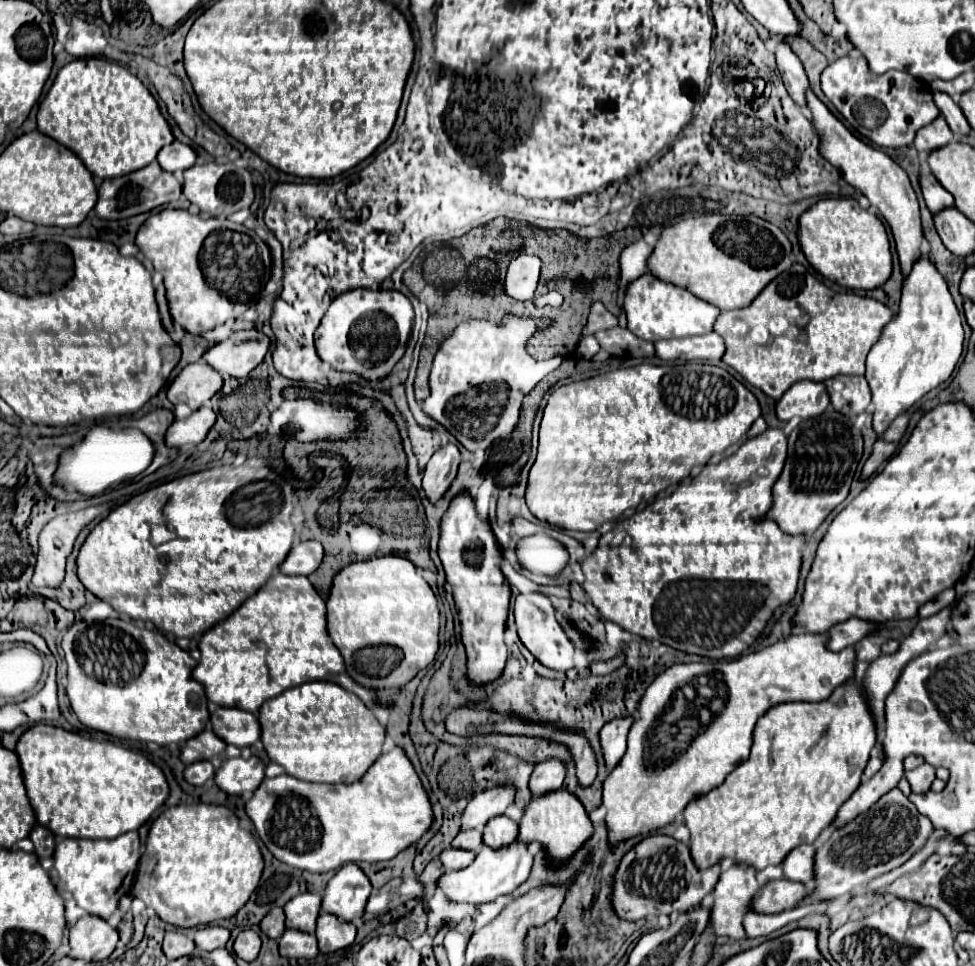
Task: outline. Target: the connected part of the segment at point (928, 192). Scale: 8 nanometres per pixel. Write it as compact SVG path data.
M920 172L920 188L922 188L924 200L926 200L926 206L930 208L930 212L938 212L938 210L954 204L954 198L940 186L940 182L932 174Z

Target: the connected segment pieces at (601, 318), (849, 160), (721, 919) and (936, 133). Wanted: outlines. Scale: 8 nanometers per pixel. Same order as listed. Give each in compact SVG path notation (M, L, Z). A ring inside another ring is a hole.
M594 304L592 310L590 310L590 316L588 316L588 324L586 324L586 332L592 334L592 332L598 332L598 330L608 330L608 328L614 328L618 326L618 318L610 312L606 312L604 306L598 306Z
M810 92L810 106L808 108L812 112L814 128L820 136L822 146L824 146L822 152L826 154L826 160L830 160L834 166L838 166L838 170L842 170L842 176L846 178L846 182L852 184L854 188L858 188L870 200L870 206L874 206L882 214L882 218L888 222L892 236L894 236L894 242L896 242L902 276L906 278L910 274L912 266L922 256L920 244L924 240L922 226L920 226L918 200L916 200L916 194L910 186L906 172L888 154L858 140L836 116L830 114L830 110L814 96L814 92Z
M732 864L720 874L714 888L714 906L710 922L718 936L728 936L730 940L744 938L742 916L748 912L750 898L760 888L756 880L756 870L742 864Z
M940 116L936 118L930 126L918 130L916 134L916 140L914 140L914 146L920 154L930 154L934 150L940 150L942 146L950 144L954 138L954 134L950 132L950 128L946 126L946 120Z

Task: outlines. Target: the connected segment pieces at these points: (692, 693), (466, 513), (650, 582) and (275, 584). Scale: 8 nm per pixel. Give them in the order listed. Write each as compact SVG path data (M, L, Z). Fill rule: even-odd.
M800 634L788 640L776 642L760 652L746 654L736 660L720 662L696 662L696 664L674 664L664 670L650 686L648 696L644 694L638 710L636 722L628 734L628 750L618 762L618 766L604 780L602 804L606 806L606 826L610 832L610 844L632 838L636 834L652 834L676 820L686 804L710 792L714 786L722 784L726 774L730 774L740 762L744 762L752 748L752 732L758 718L776 704L782 702L822 702L828 700L836 686L854 676L856 654L848 648L840 652L830 652L824 648L826 636L822 634ZM650 740L652 756L666 756L666 764L656 768L650 760Z
M468 492L456 494L442 516L438 556L442 560L446 580L454 586L454 602L458 606L462 624L462 642L468 654L468 676L474 684L490 682L500 676L508 656L504 644L504 624L508 616L510 586L500 572L494 534L490 532L490 526L478 516L474 500Z
M768 428L766 432L758 434L756 438L746 440L732 456L722 458L718 464L706 464L700 470L700 474L692 476L686 484L680 484L668 498L662 498L662 500L656 500L656 502L648 504L644 510L632 514L626 520L620 520L612 528L610 534L602 534L600 546L596 548L596 552L590 554L582 562L582 570L584 570L584 576L586 576L582 588L588 592L594 606L600 610L600 614L606 620L612 620L618 626L622 626L626 632L632 632L632 634L642 636L642 638L658 640L658 642L668 644L668 646L672 646L676 650L682 650L682 652L710 656L714 660L736 658L746 648L750 648L760 638L760 634L764 632L764 628L766 628L768 620L772 618L774 610L780 608L782 604L792 602L792 598L796 594L796 588L798 588L798 576L800 576L800 564L802 564L802 546L806 542L806 536L804 534L786 534L782 528L778 528L778 524L774 520L766 520L762 524L756 522L756 518L770 512L770 506L774 504L772 486L780 478L784 460L786 460L786 436L780 428Z
M276 572L264 584L264 588L260 588L254 596L250 596L248 602L244 602L244 606L240 606L234 614L230 614L230 618L226 618L226 622L214 626L214 630L202 636L200 654L202 658L194 668L194 678L204 686L208 700L222 706L238 706L242 710L250 710L256 714L266 700L282 694L288 688L312 680L328 680L328 682L336 682L348 692L354 692L372 710L392 708L390 704L394 696L392 690L364 688L356 680L352 680L350 674L346 672L342 654L334 646L326 630L326 602L314 590L314 586L306 576L286 576L282 572Z

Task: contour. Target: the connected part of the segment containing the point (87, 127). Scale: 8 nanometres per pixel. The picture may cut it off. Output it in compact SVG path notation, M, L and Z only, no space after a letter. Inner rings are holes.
M80 58L66 64L58 72L46 98L40 102L38 130L54 138L62 146L70 148L98 182L114 176L126 176L148 166L156 160L158 152L164 146L174 142L170 124L162 116L160 106L150 94L150 90L128 68L104 58Z

